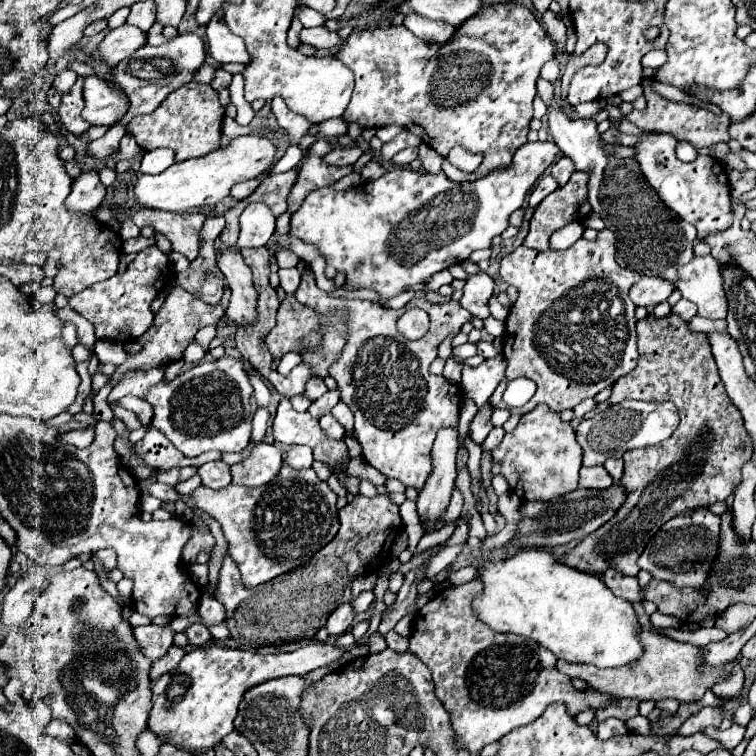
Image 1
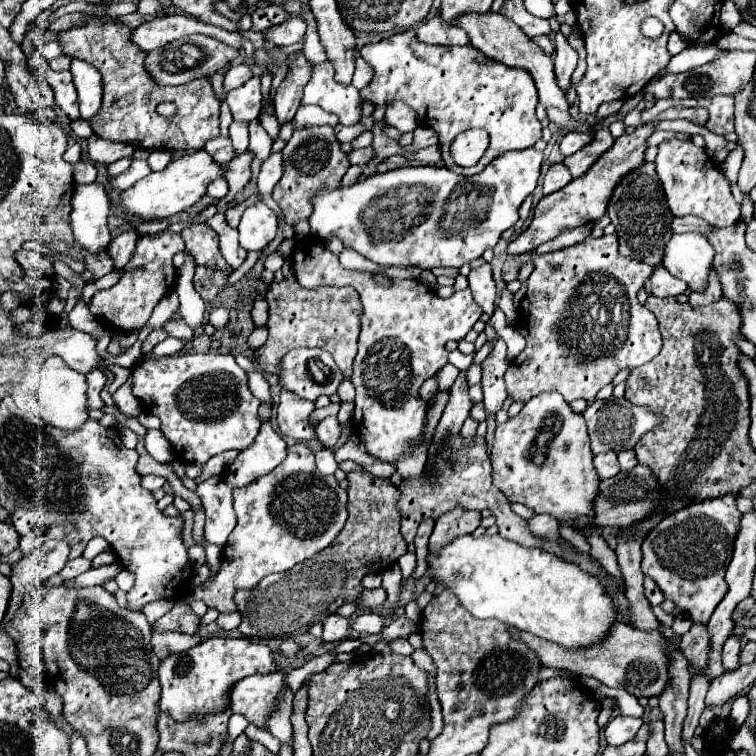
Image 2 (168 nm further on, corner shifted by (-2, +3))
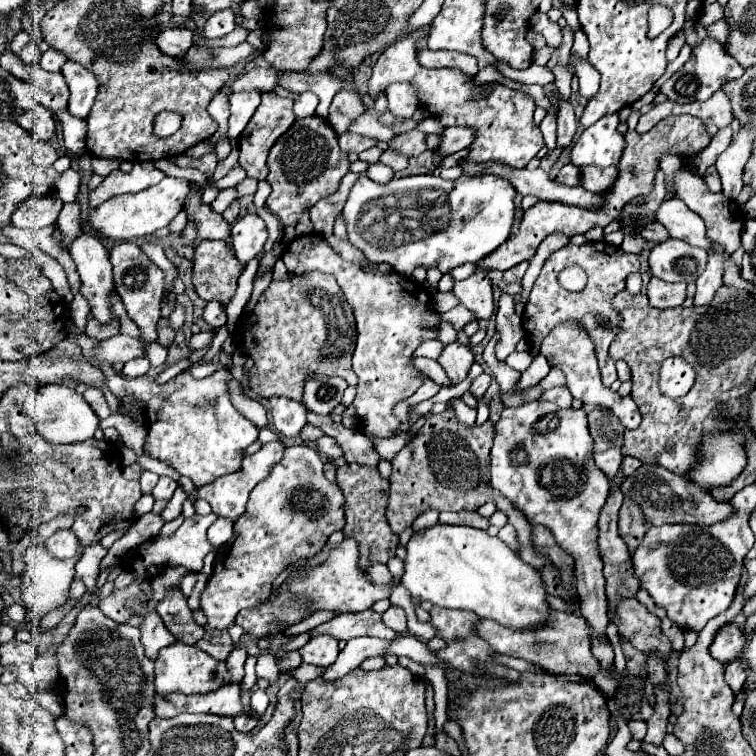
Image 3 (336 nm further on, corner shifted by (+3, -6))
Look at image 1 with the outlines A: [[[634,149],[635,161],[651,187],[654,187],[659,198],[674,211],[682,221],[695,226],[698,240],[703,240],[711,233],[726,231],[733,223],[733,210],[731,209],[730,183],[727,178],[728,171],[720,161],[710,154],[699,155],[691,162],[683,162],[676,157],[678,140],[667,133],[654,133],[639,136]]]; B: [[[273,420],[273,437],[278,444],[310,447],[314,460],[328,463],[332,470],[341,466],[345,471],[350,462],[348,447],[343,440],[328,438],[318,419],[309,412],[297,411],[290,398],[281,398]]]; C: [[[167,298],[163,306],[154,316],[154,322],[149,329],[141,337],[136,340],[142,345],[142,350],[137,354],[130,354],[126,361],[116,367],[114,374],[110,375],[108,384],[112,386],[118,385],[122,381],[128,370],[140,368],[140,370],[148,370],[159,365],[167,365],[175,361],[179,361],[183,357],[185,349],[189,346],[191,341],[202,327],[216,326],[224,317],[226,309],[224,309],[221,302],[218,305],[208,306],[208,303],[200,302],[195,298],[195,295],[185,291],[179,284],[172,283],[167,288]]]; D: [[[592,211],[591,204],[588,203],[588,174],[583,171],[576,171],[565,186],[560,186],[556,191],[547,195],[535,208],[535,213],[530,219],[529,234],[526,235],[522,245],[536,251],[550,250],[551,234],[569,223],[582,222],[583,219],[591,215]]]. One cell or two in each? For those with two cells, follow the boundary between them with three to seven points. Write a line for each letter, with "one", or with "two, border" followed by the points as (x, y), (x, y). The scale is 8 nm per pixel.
A: one
B: one
C: one
D: one

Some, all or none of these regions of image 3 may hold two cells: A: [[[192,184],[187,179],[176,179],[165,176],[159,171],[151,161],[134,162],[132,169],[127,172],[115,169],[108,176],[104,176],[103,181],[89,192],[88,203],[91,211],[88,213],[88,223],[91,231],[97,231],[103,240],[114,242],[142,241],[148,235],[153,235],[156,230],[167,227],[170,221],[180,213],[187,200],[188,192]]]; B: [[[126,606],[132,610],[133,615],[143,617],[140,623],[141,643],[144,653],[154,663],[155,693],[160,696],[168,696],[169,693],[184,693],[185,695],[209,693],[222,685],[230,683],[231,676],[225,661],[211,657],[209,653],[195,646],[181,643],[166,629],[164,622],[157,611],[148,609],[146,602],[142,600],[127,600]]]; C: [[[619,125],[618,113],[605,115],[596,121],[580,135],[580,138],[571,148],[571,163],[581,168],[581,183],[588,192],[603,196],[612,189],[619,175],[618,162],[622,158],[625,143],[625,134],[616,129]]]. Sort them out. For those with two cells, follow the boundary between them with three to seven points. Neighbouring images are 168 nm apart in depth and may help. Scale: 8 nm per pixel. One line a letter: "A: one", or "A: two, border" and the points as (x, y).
A: two, border (165, 176), (155, 184), (151, 184), (137, 192), (117, 194), (92, 208)
B: two, border (176, 641), (164, 646), (152, 659)
C: two, border (616, 166), (587, 164), (580, 167)

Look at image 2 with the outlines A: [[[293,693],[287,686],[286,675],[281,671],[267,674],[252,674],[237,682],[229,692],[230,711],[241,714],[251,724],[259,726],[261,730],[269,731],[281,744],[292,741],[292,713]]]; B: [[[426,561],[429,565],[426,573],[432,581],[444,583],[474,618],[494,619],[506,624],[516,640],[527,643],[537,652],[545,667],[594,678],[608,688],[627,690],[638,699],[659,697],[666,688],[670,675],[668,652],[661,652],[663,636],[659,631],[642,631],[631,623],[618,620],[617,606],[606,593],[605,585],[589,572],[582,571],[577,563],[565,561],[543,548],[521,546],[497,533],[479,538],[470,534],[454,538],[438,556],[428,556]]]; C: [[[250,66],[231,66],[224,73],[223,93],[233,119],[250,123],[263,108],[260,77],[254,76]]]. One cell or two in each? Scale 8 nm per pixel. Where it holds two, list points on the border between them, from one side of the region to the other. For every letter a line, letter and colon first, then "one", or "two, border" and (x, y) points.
A: two, border (287, 686), (282, 699), (266, 719), (267, 729)
B: two, border (617, 619), (603, 640), (581, 648), (565, 648), (529, 631), (508, 627)
C: two, border (253, 76), (234, 87), (226, 95)

